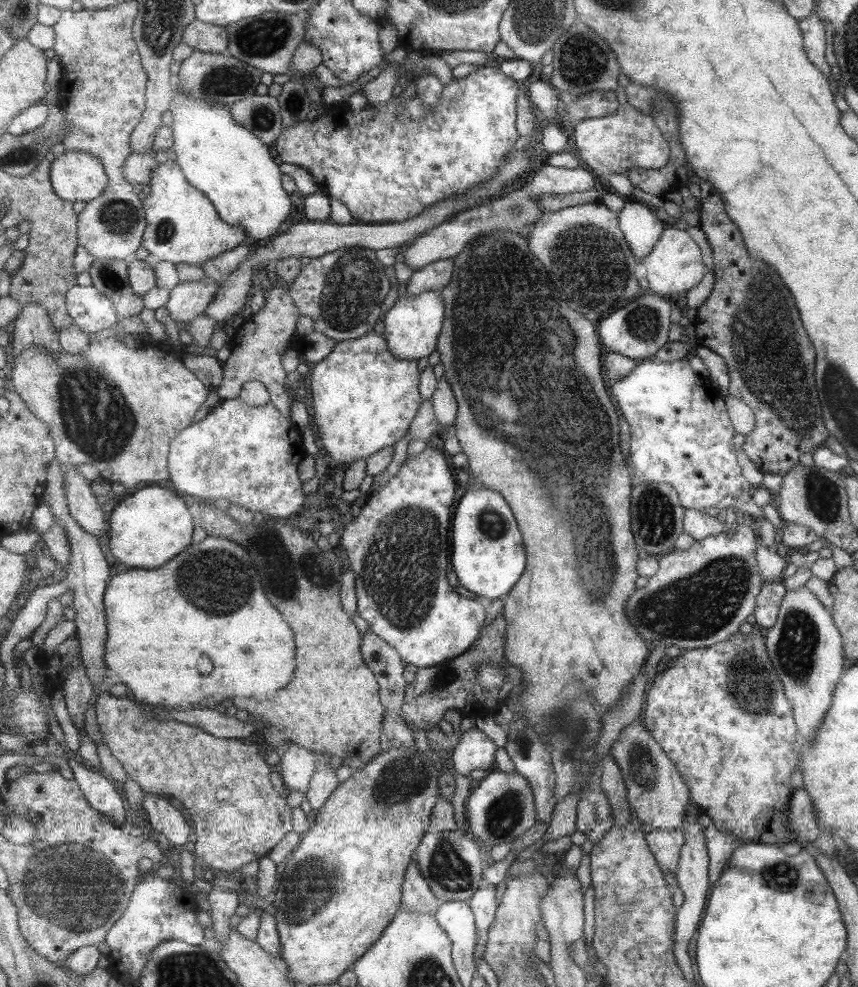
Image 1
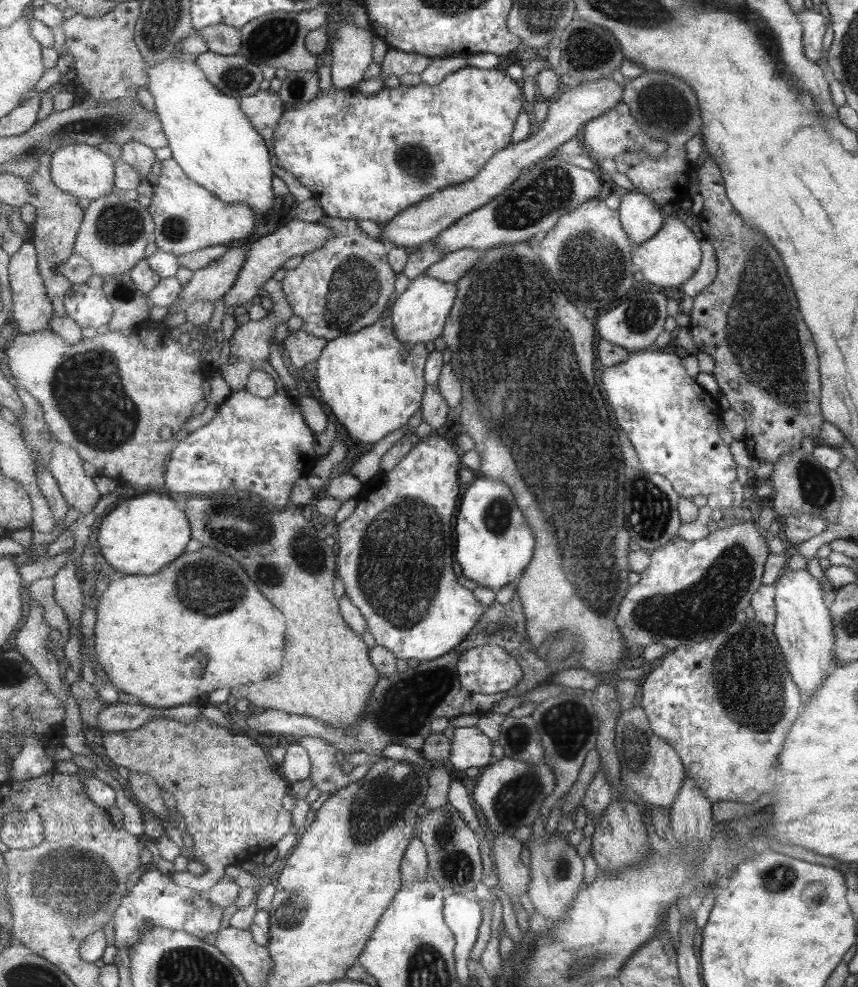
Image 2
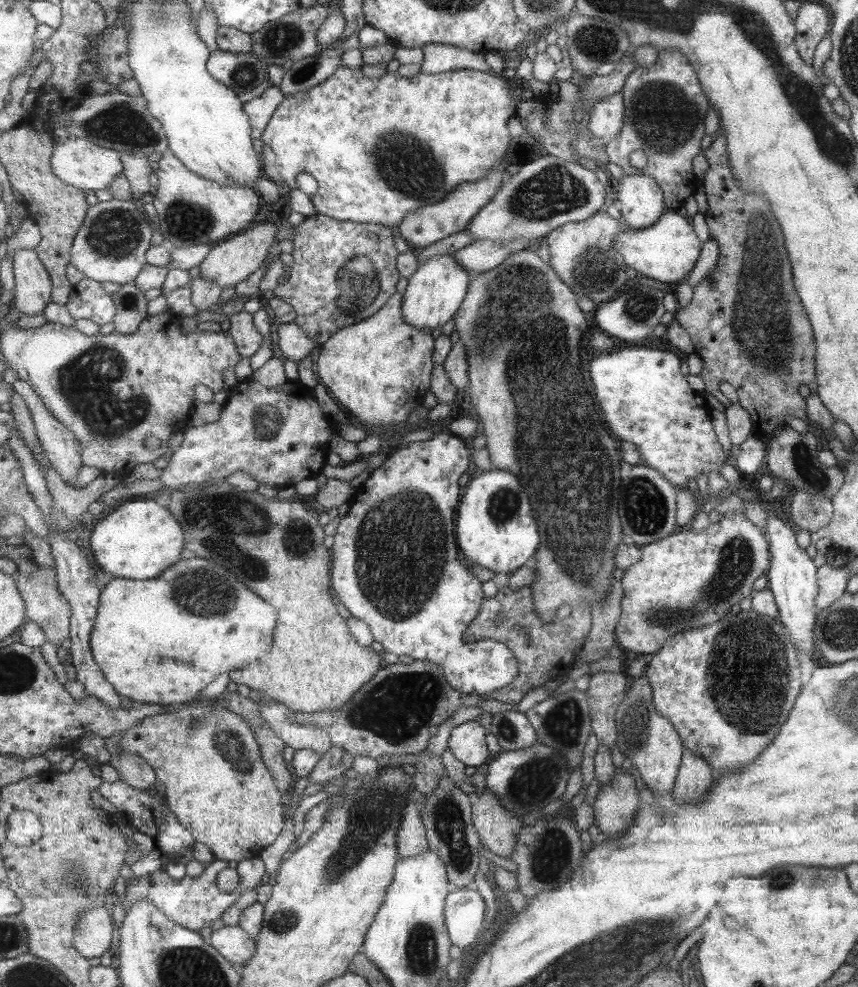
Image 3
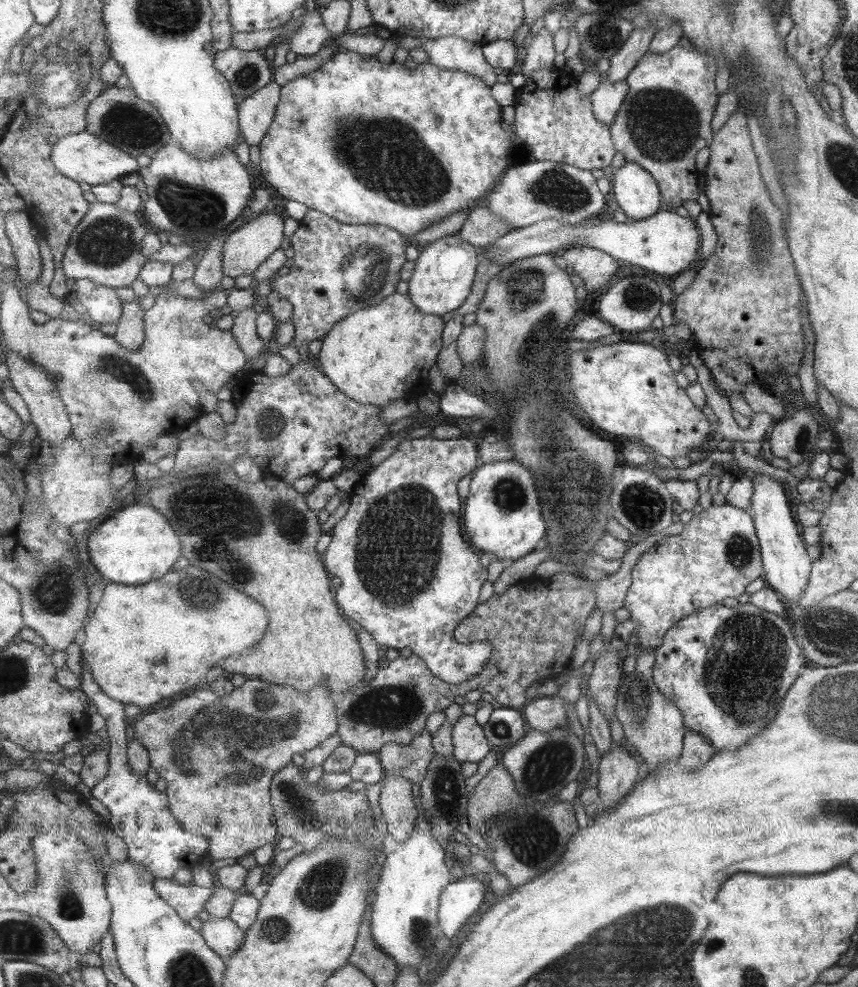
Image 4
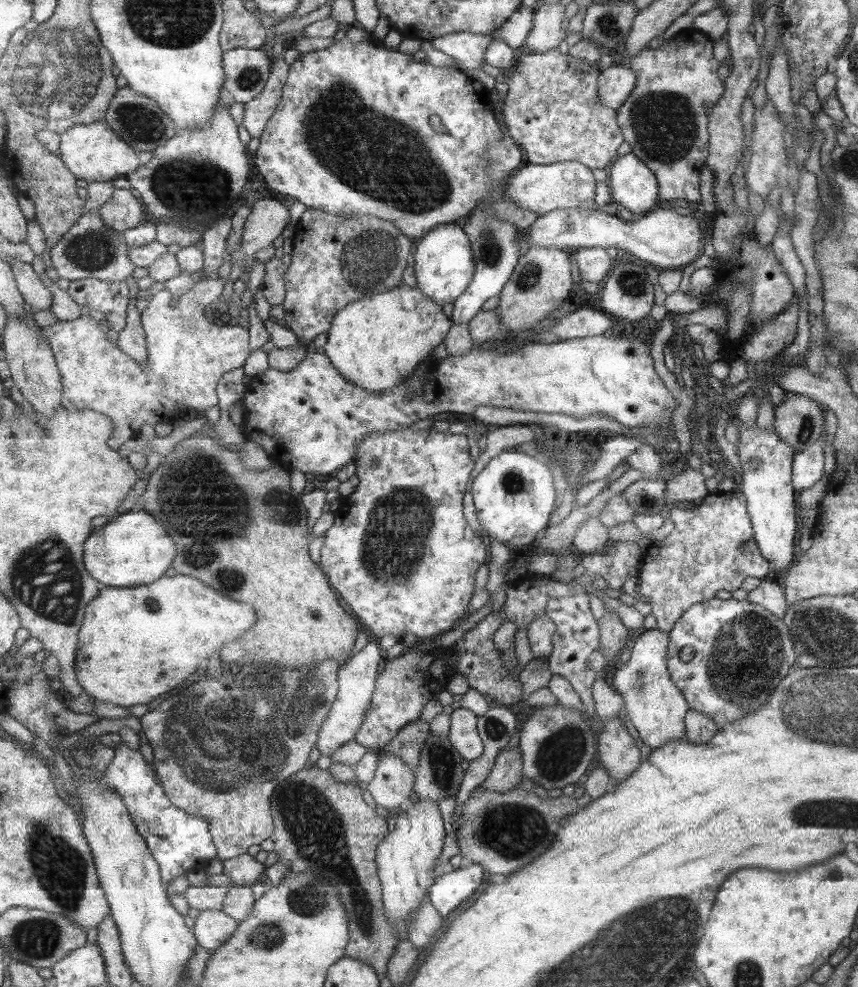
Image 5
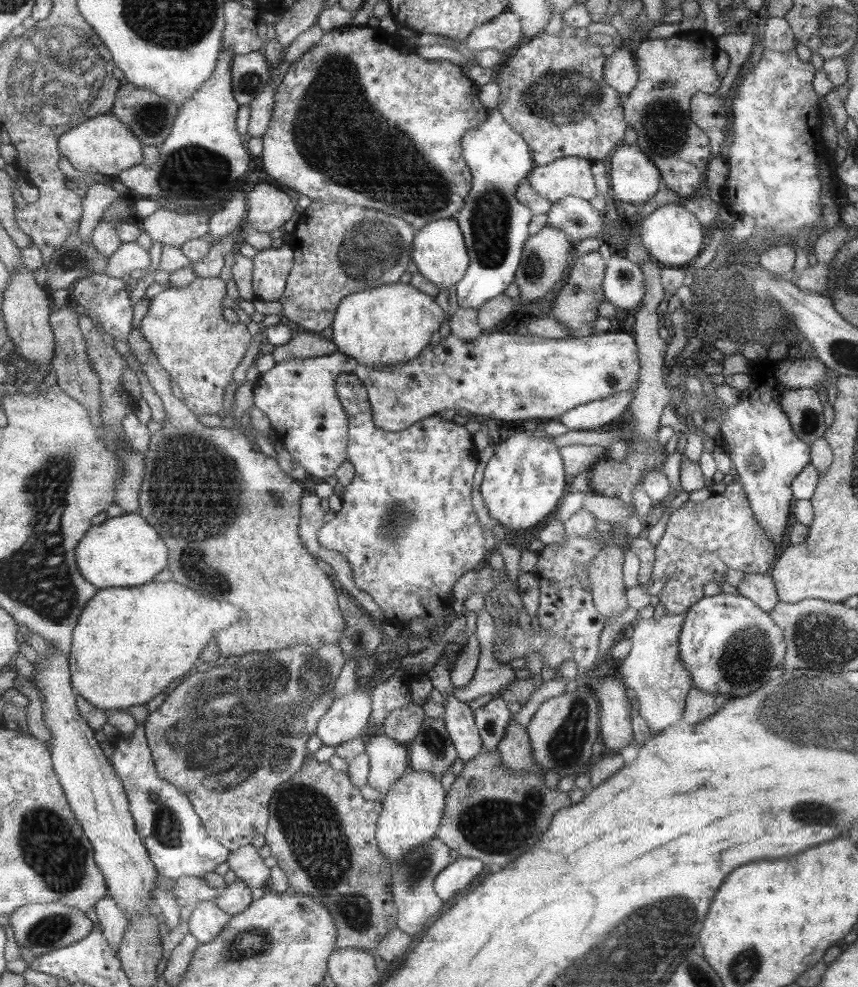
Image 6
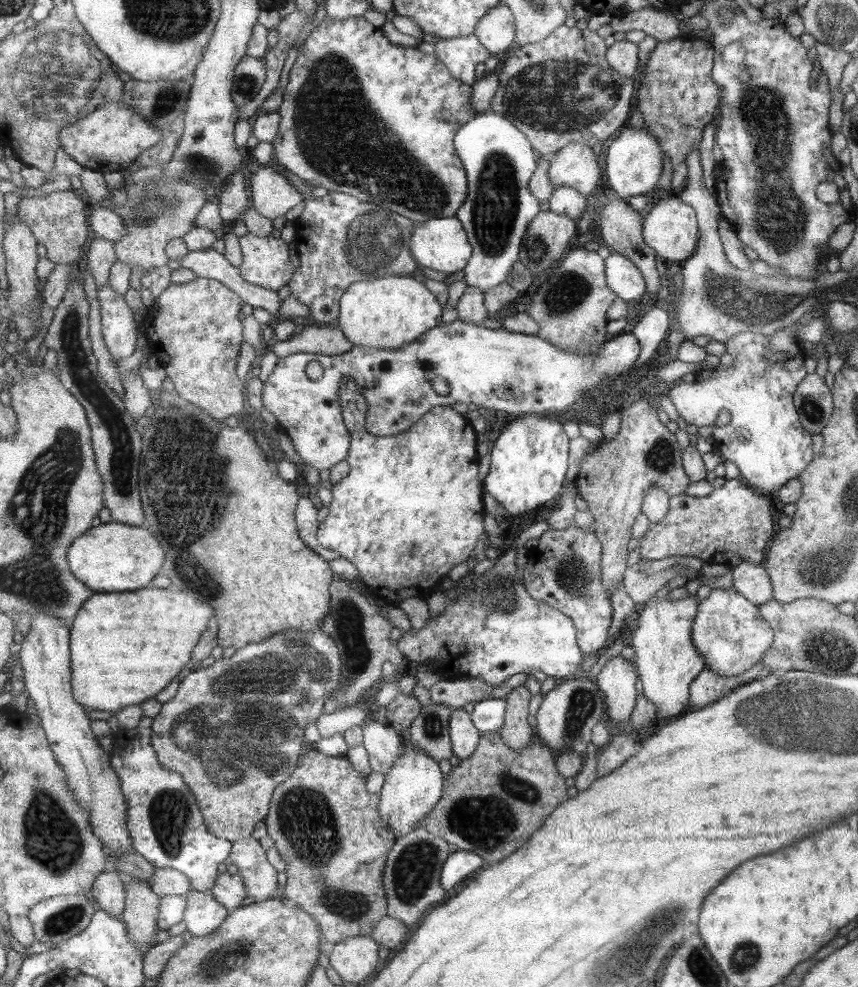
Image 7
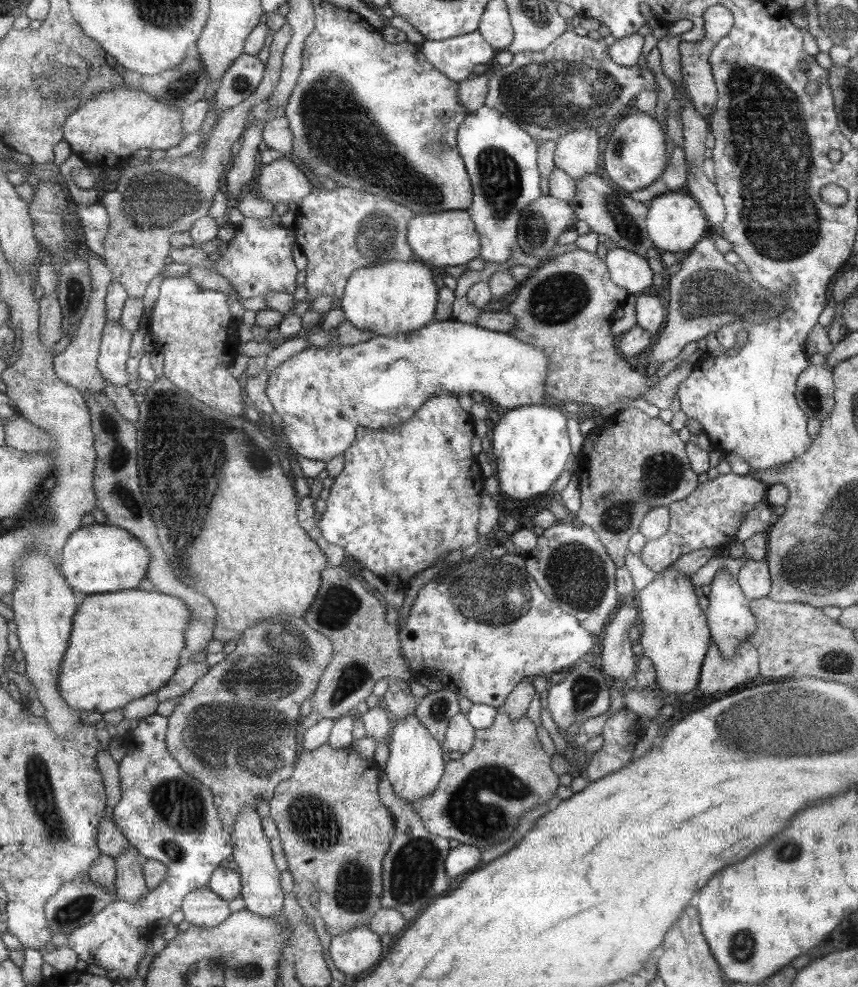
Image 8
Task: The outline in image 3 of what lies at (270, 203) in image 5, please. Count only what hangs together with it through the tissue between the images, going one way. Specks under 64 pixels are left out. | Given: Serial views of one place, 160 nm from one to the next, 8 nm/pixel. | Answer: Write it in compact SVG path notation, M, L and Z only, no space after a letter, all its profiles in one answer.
M263 223L241 234L233 235L227 241L220 242L203 262L200 275L217 283L223 290L230 286L236 288L265 266L265 262L270 259L273 246L277 243L276 236L279 230L272 223Z

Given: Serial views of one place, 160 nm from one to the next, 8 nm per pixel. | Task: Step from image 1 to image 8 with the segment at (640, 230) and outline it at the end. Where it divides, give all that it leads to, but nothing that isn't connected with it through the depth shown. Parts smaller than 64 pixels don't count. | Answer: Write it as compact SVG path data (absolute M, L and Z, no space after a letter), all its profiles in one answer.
M648 112L629 114L611 125L606 137L604 148L603 174L611 183L617 184L622 191L633 192L649 186L663 172L663 166L668 162L666 144L663 142L663 132L659 124L649 118Z

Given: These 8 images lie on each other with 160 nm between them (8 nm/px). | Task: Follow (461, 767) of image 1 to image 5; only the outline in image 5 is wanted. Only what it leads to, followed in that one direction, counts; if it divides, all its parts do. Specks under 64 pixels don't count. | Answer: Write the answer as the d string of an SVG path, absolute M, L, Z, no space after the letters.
M459 707L454 708L450 740L453 747L471 762L484 756L485 744L481 740L478 729L478 716L472 710Z

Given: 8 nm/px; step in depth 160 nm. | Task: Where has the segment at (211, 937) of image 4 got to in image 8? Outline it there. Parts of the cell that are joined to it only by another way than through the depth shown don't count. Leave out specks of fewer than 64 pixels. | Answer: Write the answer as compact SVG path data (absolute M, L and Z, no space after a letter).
M210 888L190 892L184 898L181 910L188 923L207 928L223 924L232 915L229 901Z

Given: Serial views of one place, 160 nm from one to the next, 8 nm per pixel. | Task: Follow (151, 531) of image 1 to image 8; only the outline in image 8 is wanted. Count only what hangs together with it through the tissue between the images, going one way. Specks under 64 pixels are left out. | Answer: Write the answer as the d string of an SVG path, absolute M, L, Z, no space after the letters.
M93 523L80 528L69 538L61 556L61 571L75 591L88 595L103 595L137 589L148 578L152 552L128 530L104 523Z

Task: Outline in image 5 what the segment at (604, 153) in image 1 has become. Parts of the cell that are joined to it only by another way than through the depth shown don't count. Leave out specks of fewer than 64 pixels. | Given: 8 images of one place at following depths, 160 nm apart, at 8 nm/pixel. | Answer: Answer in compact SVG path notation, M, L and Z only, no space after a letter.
M612 65L597 78L597 95L609 108L618 109L636 86L636 73L631 68Z

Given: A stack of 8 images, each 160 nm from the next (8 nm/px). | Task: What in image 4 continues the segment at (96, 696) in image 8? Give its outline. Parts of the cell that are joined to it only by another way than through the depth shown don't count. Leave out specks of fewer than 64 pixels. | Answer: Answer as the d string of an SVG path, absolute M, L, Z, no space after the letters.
M199 566L177 568L177 572L174 569L169 576L147 584L127 586L111 582L106 586L94 615L88 618L83 629L81 658L85 659L97 684L107 695L125 704L145 708L189 688L197 688L199 684L206 686L203 678L211 672L211 666L261 642L267 634L269 620L271 614L263 604L245 592L239 592L225 580L219 580Z

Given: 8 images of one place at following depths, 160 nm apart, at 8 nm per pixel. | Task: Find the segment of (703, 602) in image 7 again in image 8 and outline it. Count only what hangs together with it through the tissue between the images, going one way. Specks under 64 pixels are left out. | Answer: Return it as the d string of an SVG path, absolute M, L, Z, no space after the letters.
M727 570L714 574L709 584L710 591L706 597L707 623L711 631L711 642L717 647L722 658L730 658L742 642L746 642L757 628L756 616L753 616L749 608L748 597L741 592L739 582L732 577Z

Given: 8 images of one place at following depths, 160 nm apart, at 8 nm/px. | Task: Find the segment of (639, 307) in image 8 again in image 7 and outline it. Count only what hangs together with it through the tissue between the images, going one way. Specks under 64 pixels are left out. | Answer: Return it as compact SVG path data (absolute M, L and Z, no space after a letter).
M651 306L641 320L635 324L632 333L639 341L640 354L633 361L631 372L637 372L644 362L648 362L655 354L655 348L661 344L669 328L669 314Z

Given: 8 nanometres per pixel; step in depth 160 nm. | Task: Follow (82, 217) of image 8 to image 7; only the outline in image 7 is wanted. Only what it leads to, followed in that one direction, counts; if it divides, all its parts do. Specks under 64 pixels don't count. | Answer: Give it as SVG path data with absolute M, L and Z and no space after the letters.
M92 207L89 211L90 228L97 237L103 237L114 243L128 235L128 226L124 218L114 209Z

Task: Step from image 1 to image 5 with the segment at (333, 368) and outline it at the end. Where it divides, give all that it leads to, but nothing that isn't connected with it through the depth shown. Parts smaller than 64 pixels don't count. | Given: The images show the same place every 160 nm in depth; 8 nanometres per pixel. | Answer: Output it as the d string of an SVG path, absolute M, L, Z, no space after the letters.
M404 284L391 292L367 296L352 302L340 311L328 332L327 343L321 351L332 360L336 369L345 376L347 381L361 386L369 393L383 393L405 384L405 381L415 372L415 368L432 357L437 346L446 341L453 324L451 318L443 314L441 304L425 296L419 288Z

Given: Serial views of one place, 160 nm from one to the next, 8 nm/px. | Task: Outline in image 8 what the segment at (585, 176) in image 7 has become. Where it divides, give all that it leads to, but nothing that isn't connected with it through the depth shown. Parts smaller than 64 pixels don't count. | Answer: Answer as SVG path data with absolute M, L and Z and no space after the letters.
M592 128L563 136L558 142L554 158L556 166L569 173L576 181L595 173L599 160L599 140Z

